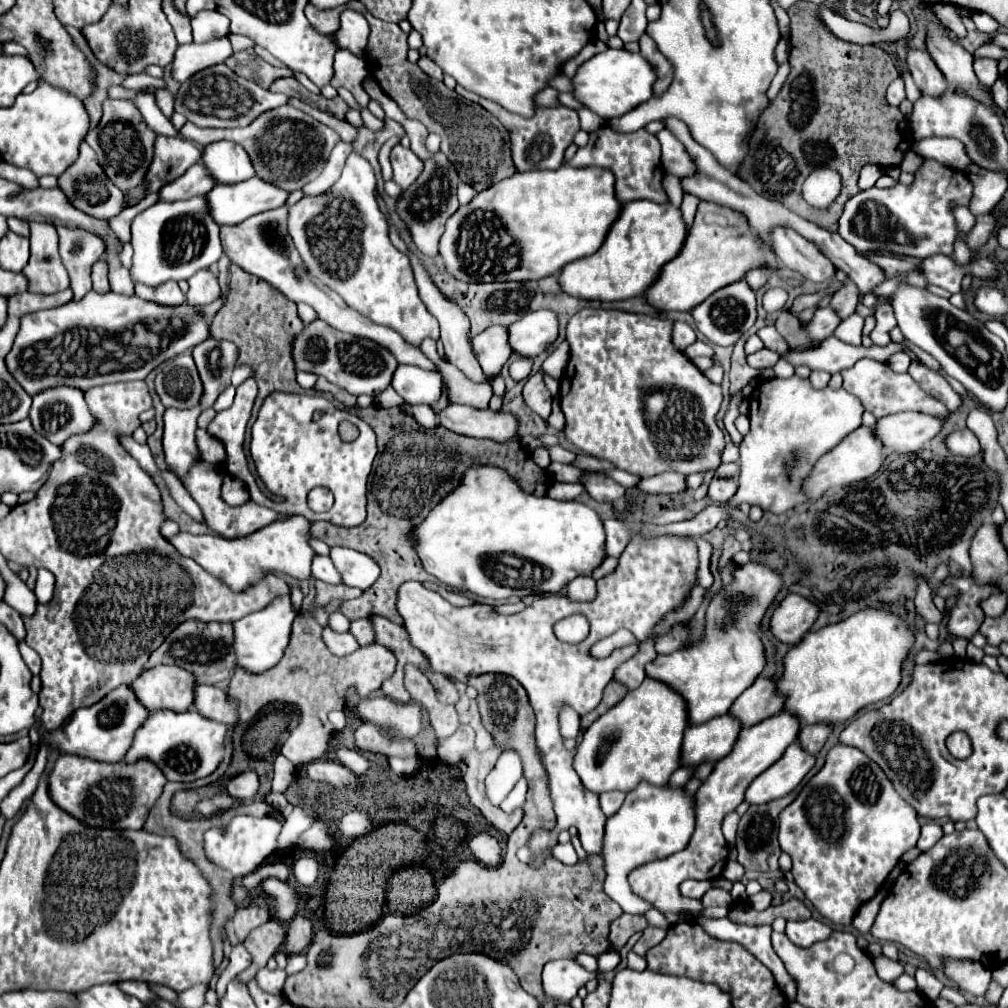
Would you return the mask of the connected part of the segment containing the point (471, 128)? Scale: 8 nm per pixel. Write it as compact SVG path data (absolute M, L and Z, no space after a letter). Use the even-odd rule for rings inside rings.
M351 1L333 9L317 9L313 3L307 3L305 15L309 23L321 34L329 35L339 26L339 16L343 9L353 9L363 13L371 25L369 49L367 49L367 69L371 77L381 85L381 89L401 107L401 111L421 121L429 133L437 133L441 137L441 151L457 169L463 183L471 185L475 191L483 191L511 175L515 175L515 165L511 161L511 143L507 129L481 105L471 103L457 95L453 89L447 89L441 81L429 79L417 63L409 63L407 59L407 33L401 31L395 23L383 23L375 19L367 7L359 1Z

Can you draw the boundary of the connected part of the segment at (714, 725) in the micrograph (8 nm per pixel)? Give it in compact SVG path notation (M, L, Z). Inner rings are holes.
M731 713L709 719L701 725L689 725L683 739L681 765L701 765L705 761L719 761L735 745L741 721Z

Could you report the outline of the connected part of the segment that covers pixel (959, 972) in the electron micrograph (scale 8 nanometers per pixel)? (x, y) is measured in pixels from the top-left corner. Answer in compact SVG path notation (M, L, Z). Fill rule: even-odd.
M953 961L945 963L943 973L963 991L971 995L983 995L989 987L991 973L973 961Z

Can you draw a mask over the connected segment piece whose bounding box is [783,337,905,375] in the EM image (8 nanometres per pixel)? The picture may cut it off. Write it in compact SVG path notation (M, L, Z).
M827 337L817 349L811 349L811 351L803 351L803 353L795 353L795 351L789 351L785 353L783 357L793 363L795 367L797 365L807 365L811 369L821 369L821 371L827 371L827 373L841 373L849 367L853 367L859 359L863 357L871 357L875 361L887 361L889 355L904 351L905 347L902 344L889 343L887 347L855 347L855 345L849 345L849 343L843 343L839 341L837 337Z

